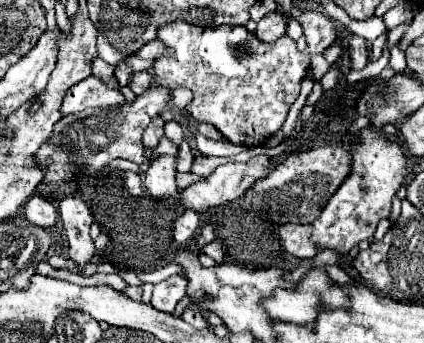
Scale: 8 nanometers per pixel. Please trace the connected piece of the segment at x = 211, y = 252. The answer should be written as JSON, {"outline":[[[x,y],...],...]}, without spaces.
{"outline":[[[214,239],[212,243],[208,243],[208,245],[204,247],[204,253],[206,253],[208,257],[212,257],[216,263],[222,263],[222,261],[224,261],[224,257],[226,257],[224,247],[222,247],[222,243],[220,243],[218,239]]]}

